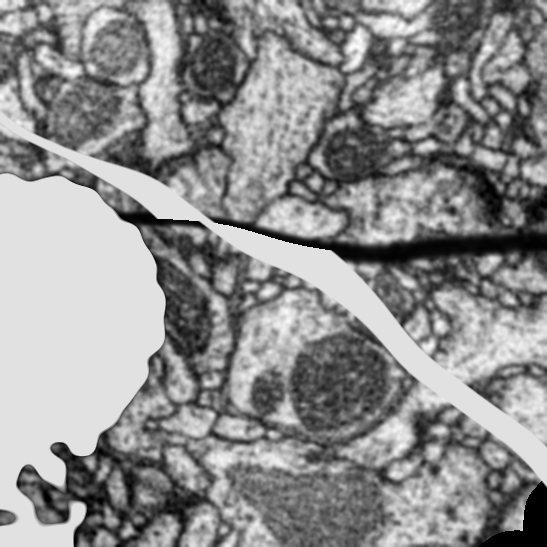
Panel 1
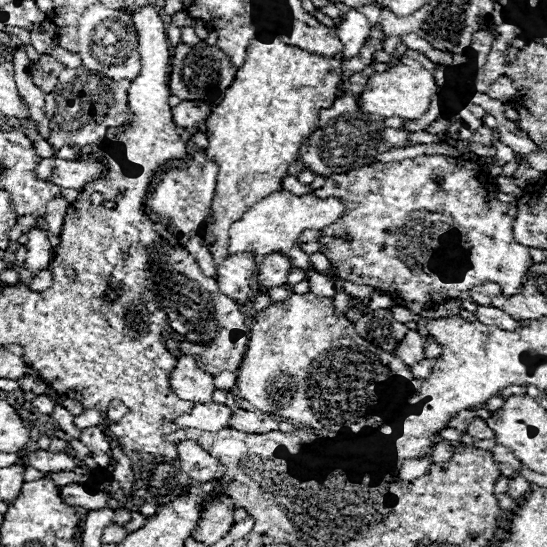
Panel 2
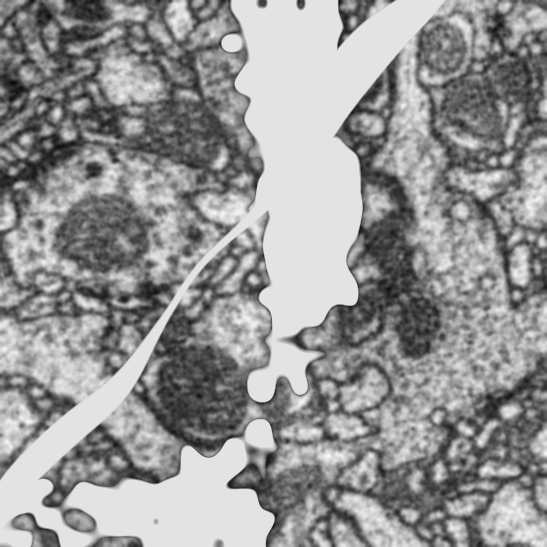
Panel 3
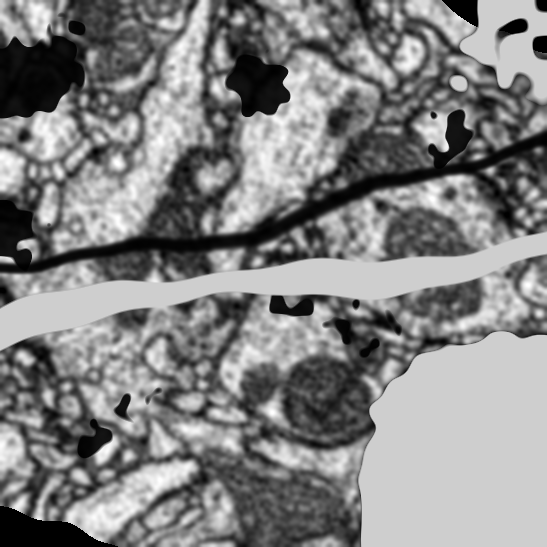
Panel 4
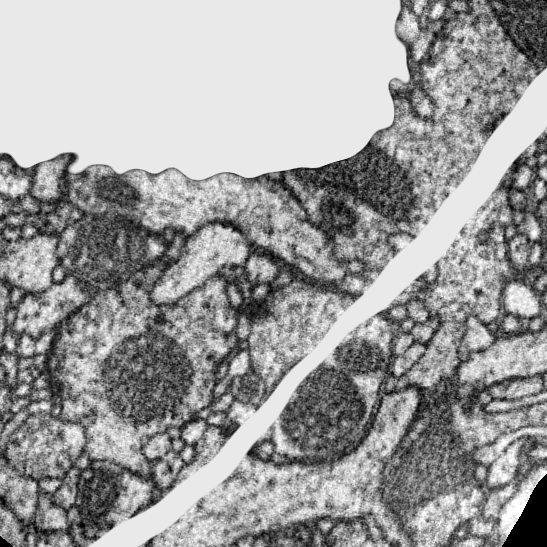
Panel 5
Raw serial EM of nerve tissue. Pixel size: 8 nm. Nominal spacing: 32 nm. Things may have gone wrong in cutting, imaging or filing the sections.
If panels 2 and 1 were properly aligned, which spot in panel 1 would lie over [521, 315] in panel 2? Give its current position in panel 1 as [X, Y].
[524, 291]

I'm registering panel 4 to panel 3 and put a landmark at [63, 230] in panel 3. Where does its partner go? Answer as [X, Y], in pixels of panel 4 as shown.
[472, 287]

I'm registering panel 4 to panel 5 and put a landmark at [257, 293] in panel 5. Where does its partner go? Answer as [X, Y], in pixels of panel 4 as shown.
[290, 247]

